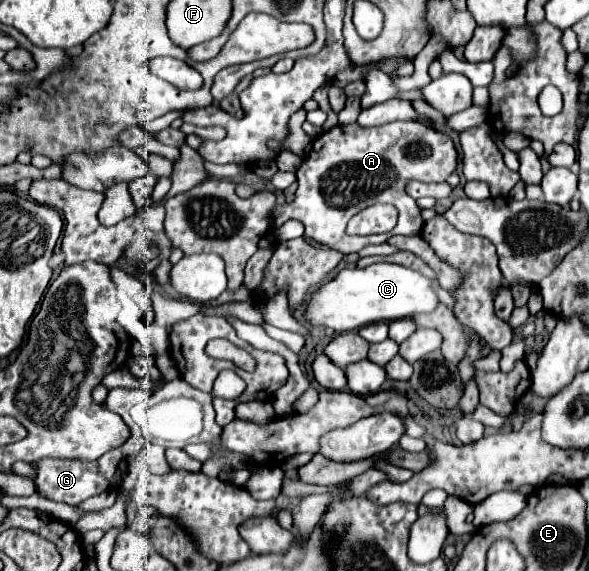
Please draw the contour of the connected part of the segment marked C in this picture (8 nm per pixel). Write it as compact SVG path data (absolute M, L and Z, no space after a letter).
M372 264L368 268L346 268L334 280L324 284L310 300L306 308L306 322L314 326L332 328L334 332L360 330L374 322L394 322L412 318L416 314L434 312L440 298L432 286L432 280L418 270L400 264Z

